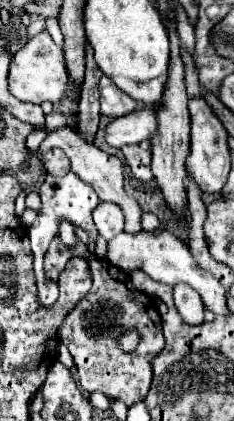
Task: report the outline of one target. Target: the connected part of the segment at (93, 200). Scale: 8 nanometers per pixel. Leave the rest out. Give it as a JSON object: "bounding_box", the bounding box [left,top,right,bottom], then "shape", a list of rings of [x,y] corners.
{"bounding_box":[28,172,99,307],"shape":[[[68,172],[64,178],[56,178],[56,176],[46,174],[44,182],[38,186],[38,194],[40,194],[40,200],[42,200],[42,207],[38,210],[38,218],[28,228],[28,234],[30,234],[30,242],[32,242],[32,254],[34,254],[34,272],[36,272],[36,278],[38,278],[38,298],[40,298],[42,305],[48,307],[53,305],[56,298],[59,297],[59,287],[57,280],[48,279],[45,274],[44,254],[48,252],[50,242],[60,234],[58,226],[64,220],[68,220],[76,228],[82,228],[90,236],[92,244],[96,244],[96,238],[98,238],[96,232],[98,230],[92,222],[92,211],[98,205],[99,198],[89,184],[78,178],[78,174],[72,174],[72,172]]]}

